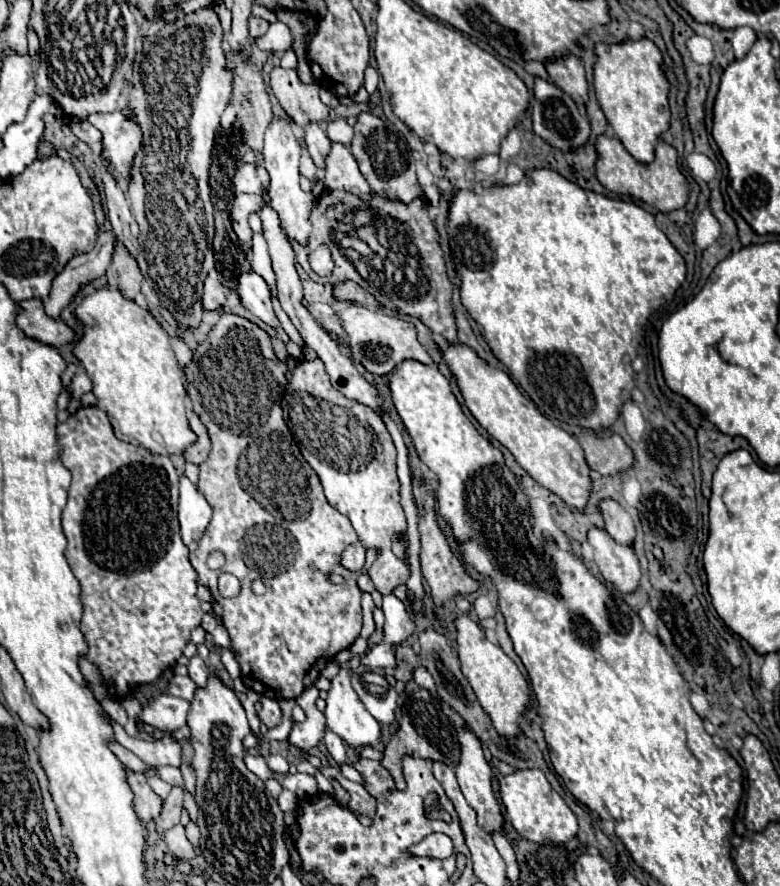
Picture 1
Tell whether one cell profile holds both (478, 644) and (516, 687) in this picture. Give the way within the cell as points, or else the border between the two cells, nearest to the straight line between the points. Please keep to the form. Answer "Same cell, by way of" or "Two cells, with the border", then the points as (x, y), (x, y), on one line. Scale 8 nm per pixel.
Same cell, by way of (491, 669)

